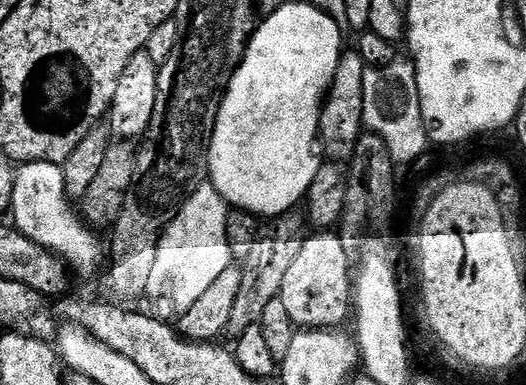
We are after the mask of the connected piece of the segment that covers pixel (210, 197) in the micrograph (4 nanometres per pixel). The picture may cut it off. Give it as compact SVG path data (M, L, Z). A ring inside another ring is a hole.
M204 182L163 233L157 259L149 277L147 296L150 299L164 300L167 304L179 308L180 313L188 312L213 286L213 281L224 270L232 267L233 257L227 241L227 213L229 205L222 194L209 182Z

